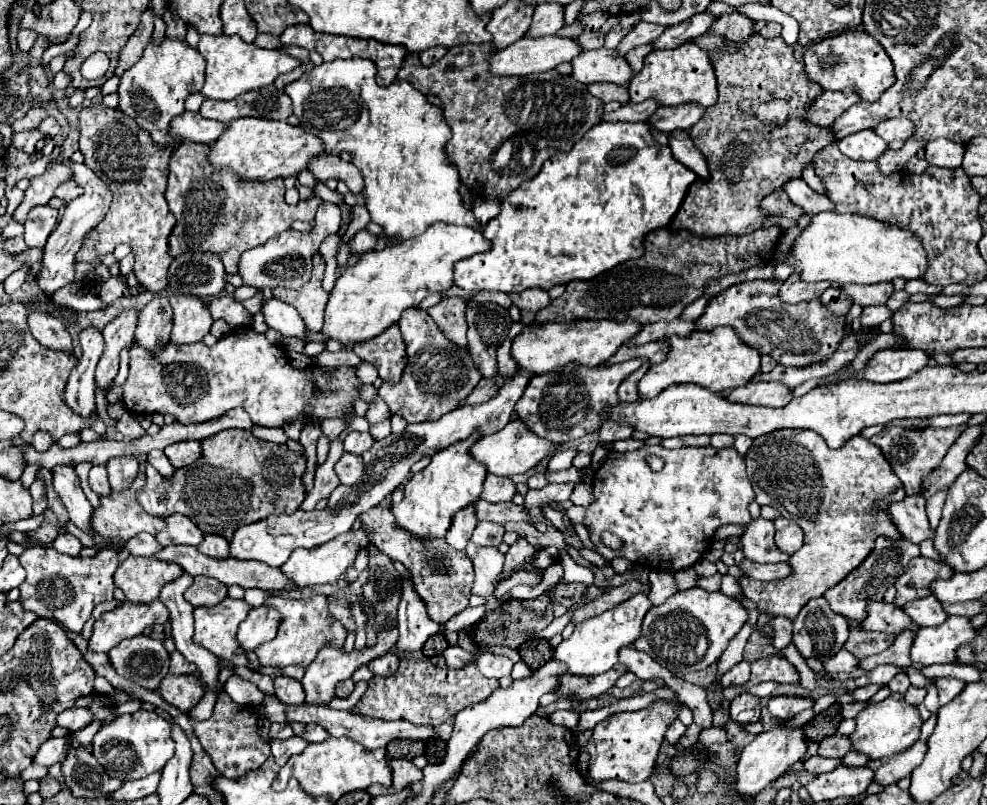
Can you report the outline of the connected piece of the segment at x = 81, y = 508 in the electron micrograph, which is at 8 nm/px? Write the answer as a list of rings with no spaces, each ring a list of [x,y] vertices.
[[[58,465],[52,469],[52,477],[54,477],[54,489],[58,493],[58,497],[62,499],[70,521],[84,533],[88,533],[94,539],[94,547],[96,549],[106,549],[106,547],[114,547],[112,543],[106,543],[106,539],[102,539],[102,535],[94,533],[90,527],[90,519],[92,519],[92,505],[88,503],[84,491],[80,489],[80,479],[74,473],[74,467],[68,465]]]

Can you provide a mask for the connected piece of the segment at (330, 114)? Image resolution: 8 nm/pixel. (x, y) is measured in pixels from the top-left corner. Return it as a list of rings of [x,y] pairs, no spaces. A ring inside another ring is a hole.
[[[336,59],[314,67],[310,73],[304,73],[298,81],[288,83],[284,91],[292,99],[294,115],[300,119],[300,127],[306,133],[322,139],[328,153],[340,155],[346,151],[352,155],[352,165],[358,167],[364,177],[364,189],[360,195],[364,197],[372,223],[378,223],[384,229],[384,235],[408,239],[420,235],[438,221],[462,223],[480,229],[480,223],[472,211],[462,203],[458,191],[458,169],[446,155],[450,125],[446,123],[442,109],[428,103],[426,97],[406,81],[394,81],[388,87],[378,87],[374,73],[376,65],[370,59]]]

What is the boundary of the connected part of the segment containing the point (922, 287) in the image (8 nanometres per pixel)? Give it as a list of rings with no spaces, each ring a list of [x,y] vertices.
[[[912,279],[912,281],[906,281],[904,291],[910,293],[910,295],[914,295],[914,293],[938,293],[940,287],[928,285],[928,283],[924,283],[922,279]]]

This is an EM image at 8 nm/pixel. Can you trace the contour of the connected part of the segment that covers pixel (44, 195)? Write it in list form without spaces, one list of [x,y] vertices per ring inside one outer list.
[[[56,165],[52,169],[48,169],[44,175],[40,177],[34,177],[30,181],[30,187],[26,189],[26,195],[24,195],[24,201],[18,205],[18,209],[14,211],[14,221],[18,223],[24,223],[26,221],[26,215],[32,207],[36,205],[46,205],[52,197],[54,197],[54,189],[64,183],[66,179],[72,179],[72,173],[70,173],[70,167],[66,165]]]

